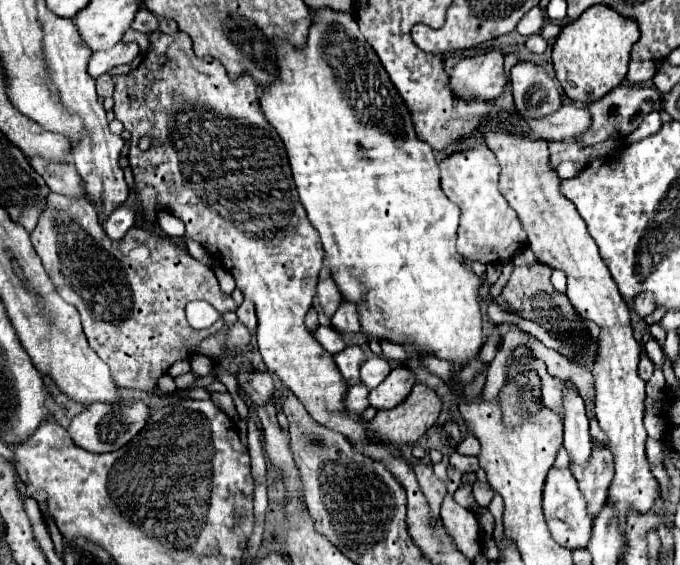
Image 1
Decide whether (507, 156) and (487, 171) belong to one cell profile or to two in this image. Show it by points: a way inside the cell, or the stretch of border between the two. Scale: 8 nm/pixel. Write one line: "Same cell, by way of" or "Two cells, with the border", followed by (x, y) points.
Two cells, with the border (485, 143), (498, 159), (500, 192), (508, 201), (508, 204), (516, 211), (524, 230), (527, 232), (527, 241)

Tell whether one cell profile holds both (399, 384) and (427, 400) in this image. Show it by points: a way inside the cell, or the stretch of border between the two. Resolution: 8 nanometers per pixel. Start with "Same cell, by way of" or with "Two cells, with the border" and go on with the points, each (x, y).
Two cells, with the border (377, 411), (392, 409), (398, 406), (398, 404), (402, 404), (417, 384)

